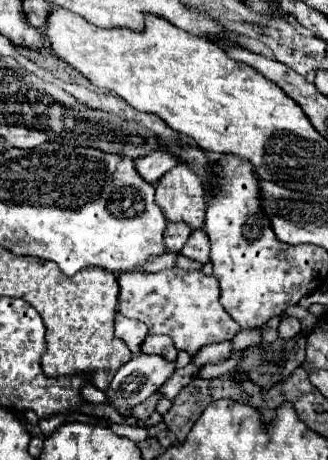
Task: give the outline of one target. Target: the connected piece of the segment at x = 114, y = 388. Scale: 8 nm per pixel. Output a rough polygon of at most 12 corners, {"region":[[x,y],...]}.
{"region":[[140,353],[116,371],[108,403],[126,415],[174,375],[174,361]]}

